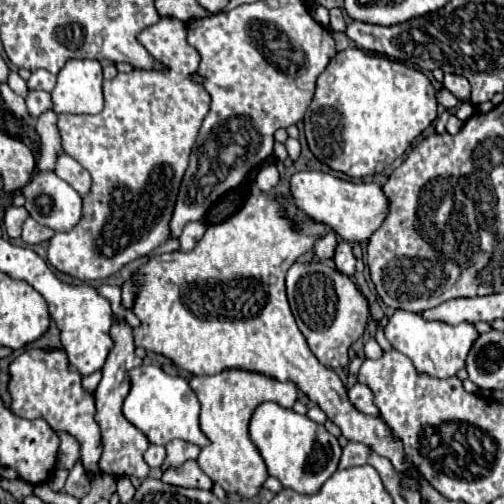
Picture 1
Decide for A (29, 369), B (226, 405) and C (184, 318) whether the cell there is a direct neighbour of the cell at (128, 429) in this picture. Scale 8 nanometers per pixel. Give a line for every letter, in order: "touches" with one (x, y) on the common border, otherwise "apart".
A: touches (100, 433)
B: apart
C: touches (133, 338)

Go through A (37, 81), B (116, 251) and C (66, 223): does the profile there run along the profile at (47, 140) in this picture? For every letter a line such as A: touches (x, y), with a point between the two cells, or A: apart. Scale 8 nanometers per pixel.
A: apart
B: touches (59, 133)
C: touches (44, 170)

